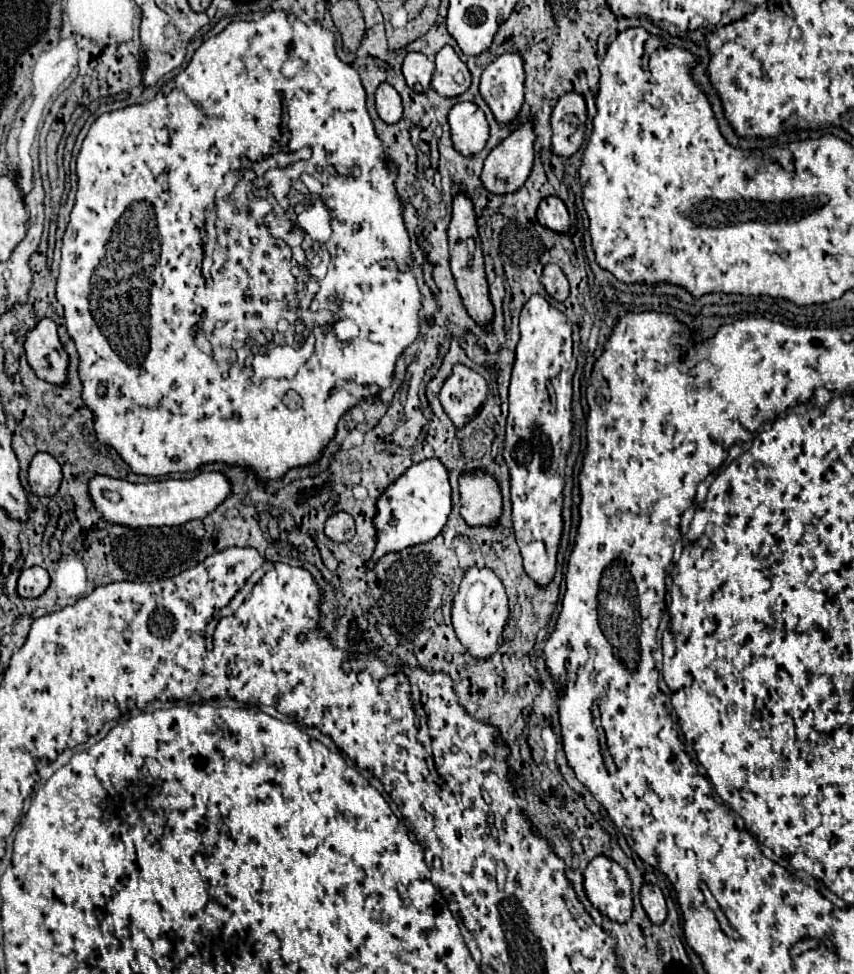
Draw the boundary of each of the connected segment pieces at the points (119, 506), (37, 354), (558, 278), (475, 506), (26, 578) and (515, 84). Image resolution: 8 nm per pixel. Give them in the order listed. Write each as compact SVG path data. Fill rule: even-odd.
M202 471L200 475L192 479L162 479L162 481L148 481L148 483L128 483L122 479L112 479L112 477L94 477L90 481L90 497L100 511L100 515L108 523L120 523L128 527L162 527L162 525L182 525L192 519L202 519L210 515L224 499L232 495L232 483L222 471ZM104 491L114 491L120 495L120 501L114 503L104 497Z
M42 319L26 337L24 343L26 349L26 359L30 363L30 367L36 371L36 375L48 383L68 383L68 353L64 351L58 333L56 333L56 325L52 319Z
M546 265L540 277L540 283L548 291L548 295L554 297L556 301L564 301L568 297L568 279L564 277L558 265Z
M484 469L460 475L460 515L470 527L496 527L496 519L502 515L502 495L498 481Z
M42 567L24 569L18 579L18 595L20 597L40 597L50 585L50 577Z
M504 53L480 77L480 95L500 127L514 123L524 105L524 67L518 53Z

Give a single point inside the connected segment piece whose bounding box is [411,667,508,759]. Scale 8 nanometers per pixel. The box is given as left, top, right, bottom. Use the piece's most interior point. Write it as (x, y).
(451, 728)

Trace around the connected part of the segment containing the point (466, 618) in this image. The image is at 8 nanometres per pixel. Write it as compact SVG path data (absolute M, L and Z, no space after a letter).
M470 567L452 603L452 624L462 645L466 645L474 657L490 657L498 647L498 639L502 635L506 619L508 599L502 581L490 569Z

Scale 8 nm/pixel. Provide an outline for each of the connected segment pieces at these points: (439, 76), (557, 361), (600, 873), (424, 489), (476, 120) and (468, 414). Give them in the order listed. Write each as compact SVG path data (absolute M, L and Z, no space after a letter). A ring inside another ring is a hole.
M450 45L438 51L430 85L442 97L458 97L470 87L470 71Z
M532 295L528 299L528 303L522 307L520 313L520 341L516 347L516 363L512 369L512 381L510 381L510 413L508 413L508 425L506 425L506 443L504 443L504 459L510 467L510 493L512 493L512 517L514 517L514 531L516 531L516 541L520 547L520 553L524 557L524 571L528 573L528 577L538 585L538 587L546 587L554 573L556 573L556 553L558 553L558 545L562 539L562 503L564 503L564 469L566 469L566 457L572 445L572 379L577 367L576 358L573 355L572 340L572 323L570 319L558 311L556 307L552 307L542 295Z
M594 857L584 871L588 901L608 919L626 923L632 915L632 885L628 873L608 857Z
M426 459L418 465L408 467L384 493L380 493L380 499L376 499L380 509L374 515L372 523L378 529L378 533L382 533L382 537L378 537L374 553L364 563L364 567L372 569L378 563L378 559L390 551L402 551L406 547L434 539L448 519L452 507L450 491L452 489L448 483L448 473L438 459ZM390 517L396 519L396 525L388 525Z
M456 103L448 113L450 135L456 151L464 157L480 153L488 141L488 123L474 103Z
M454 365L452 375L444 381L438 399L454 427L460 429L478 415L486 395L488 383L478 371L466 365Z

